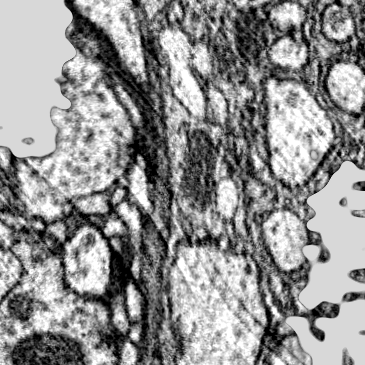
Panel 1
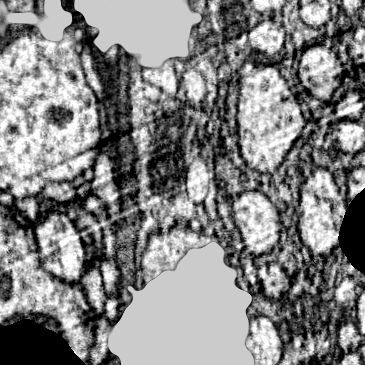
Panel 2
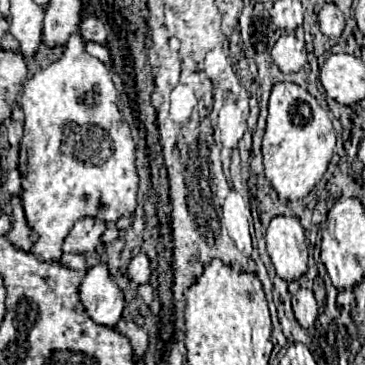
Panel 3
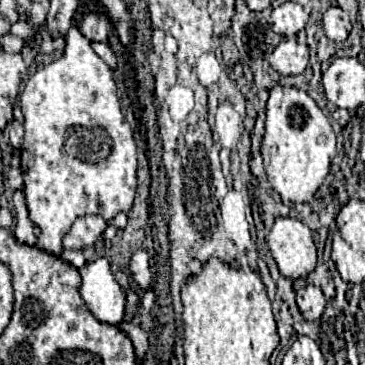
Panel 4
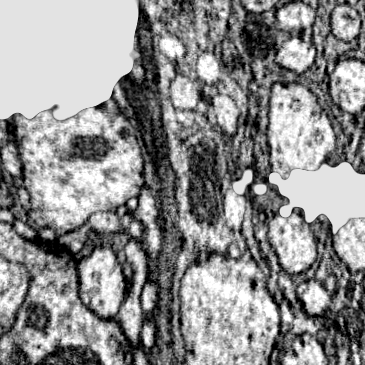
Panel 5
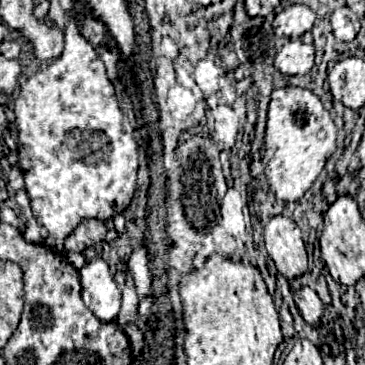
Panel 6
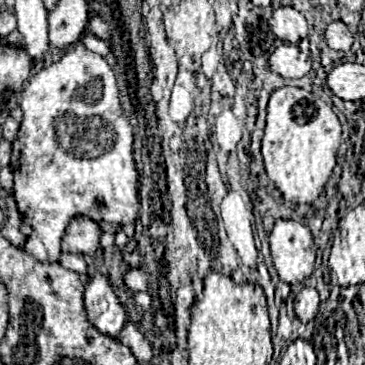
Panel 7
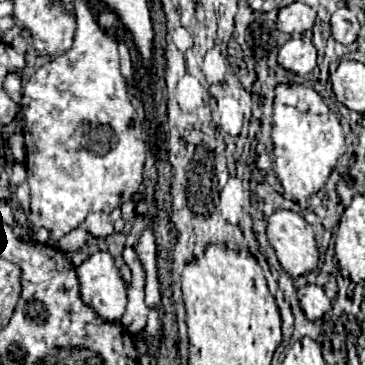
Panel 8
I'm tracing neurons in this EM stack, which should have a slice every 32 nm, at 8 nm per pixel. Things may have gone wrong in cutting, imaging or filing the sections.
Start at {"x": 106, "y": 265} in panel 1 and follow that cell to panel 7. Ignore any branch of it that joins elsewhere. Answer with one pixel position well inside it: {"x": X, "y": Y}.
{"x": 104, "y": 308}

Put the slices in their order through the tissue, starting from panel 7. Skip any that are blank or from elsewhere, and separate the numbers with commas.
7, 3, 4, 6, 8, 5, 2, 1

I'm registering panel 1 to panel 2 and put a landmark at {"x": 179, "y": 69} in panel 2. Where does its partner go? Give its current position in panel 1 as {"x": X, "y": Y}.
{"x": 203, "y": 88}

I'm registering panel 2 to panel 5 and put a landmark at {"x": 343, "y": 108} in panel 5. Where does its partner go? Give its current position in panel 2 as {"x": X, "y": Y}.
{"x": 312, "y": 92}

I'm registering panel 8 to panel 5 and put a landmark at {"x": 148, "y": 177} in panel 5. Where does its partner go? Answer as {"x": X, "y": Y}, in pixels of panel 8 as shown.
{"x": 146, "y": 174}

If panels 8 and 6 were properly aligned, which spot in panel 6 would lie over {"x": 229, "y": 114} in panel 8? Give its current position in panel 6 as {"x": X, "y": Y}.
{"x": 223, "y": 119}

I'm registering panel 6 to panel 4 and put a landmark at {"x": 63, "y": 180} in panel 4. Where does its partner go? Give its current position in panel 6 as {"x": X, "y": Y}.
{"x": 64, "y": 182}

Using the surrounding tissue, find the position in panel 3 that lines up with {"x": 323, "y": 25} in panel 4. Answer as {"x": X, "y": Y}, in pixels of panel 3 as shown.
{"x": 319, "y": 21}

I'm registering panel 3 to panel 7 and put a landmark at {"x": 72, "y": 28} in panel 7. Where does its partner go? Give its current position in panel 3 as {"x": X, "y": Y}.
{"x": 67, "y": 30}

